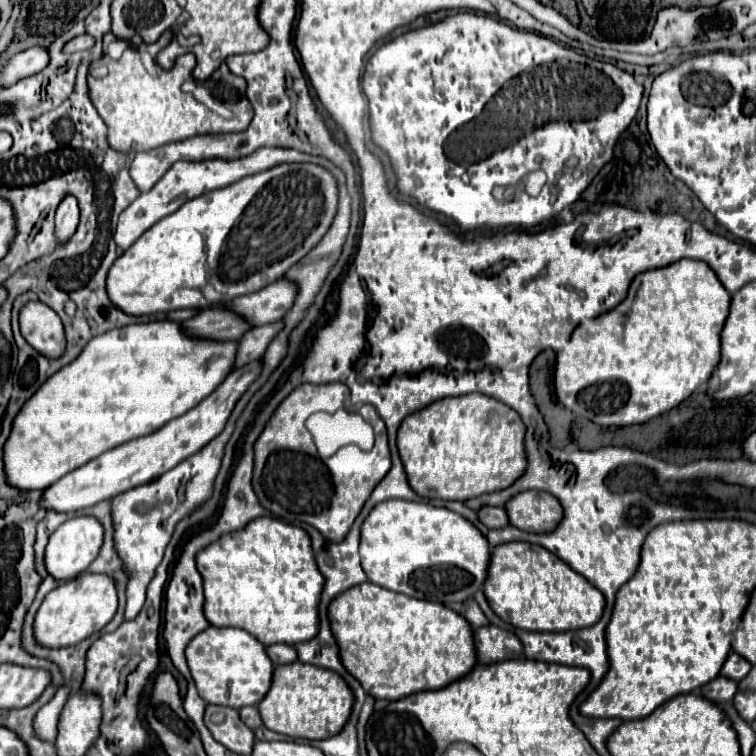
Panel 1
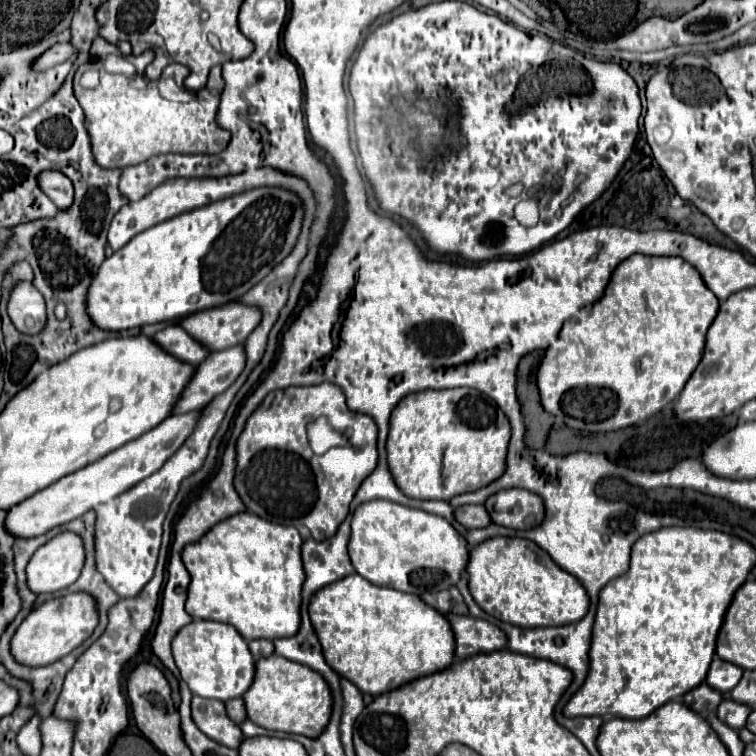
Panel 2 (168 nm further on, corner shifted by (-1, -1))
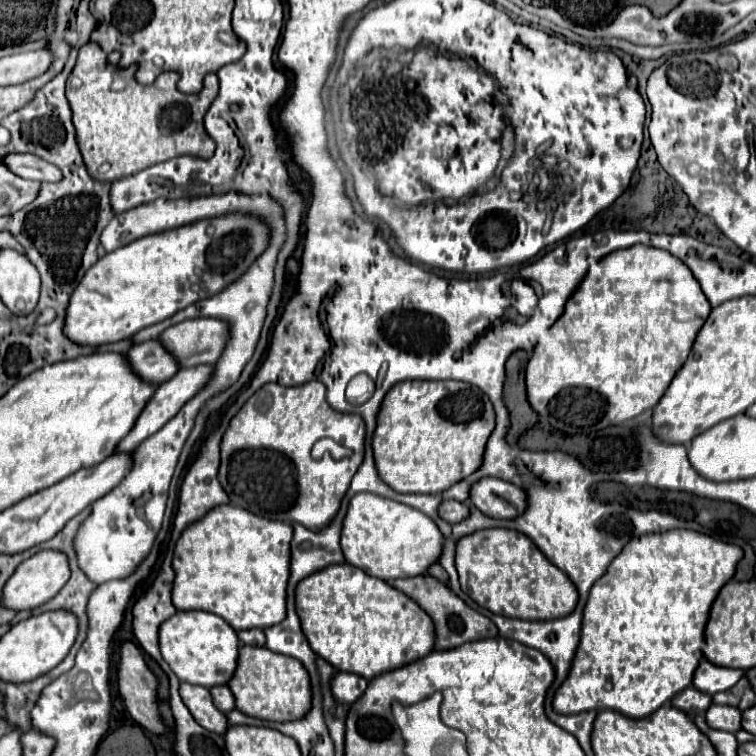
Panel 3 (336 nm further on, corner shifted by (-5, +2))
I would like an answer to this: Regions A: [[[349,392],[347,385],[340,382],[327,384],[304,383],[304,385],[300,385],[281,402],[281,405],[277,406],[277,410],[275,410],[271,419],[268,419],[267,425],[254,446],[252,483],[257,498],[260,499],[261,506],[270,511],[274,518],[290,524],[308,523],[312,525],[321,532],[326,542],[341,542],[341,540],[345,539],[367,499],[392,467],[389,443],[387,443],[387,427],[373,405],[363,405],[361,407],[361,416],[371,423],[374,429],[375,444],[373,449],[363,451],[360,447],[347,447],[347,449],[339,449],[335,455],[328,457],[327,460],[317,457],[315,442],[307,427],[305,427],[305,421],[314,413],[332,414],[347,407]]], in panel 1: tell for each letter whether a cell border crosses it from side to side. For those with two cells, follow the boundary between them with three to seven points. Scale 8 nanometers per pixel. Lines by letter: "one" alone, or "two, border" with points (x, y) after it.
A: one

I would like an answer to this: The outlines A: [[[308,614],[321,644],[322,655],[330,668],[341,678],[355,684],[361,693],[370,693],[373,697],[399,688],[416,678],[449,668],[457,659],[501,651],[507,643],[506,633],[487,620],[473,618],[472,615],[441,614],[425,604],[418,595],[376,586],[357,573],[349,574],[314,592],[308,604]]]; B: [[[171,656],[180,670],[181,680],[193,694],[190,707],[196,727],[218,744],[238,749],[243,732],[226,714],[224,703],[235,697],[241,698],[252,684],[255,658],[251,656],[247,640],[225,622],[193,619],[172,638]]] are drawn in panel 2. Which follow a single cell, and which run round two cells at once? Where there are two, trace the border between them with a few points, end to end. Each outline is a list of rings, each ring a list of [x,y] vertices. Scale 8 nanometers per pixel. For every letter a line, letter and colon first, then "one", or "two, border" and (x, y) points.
A: two, border (442, 614), (453, 634), (453, 655), (456, 659)
B: two, border (193, 695), (219, 699), (223, 703)

